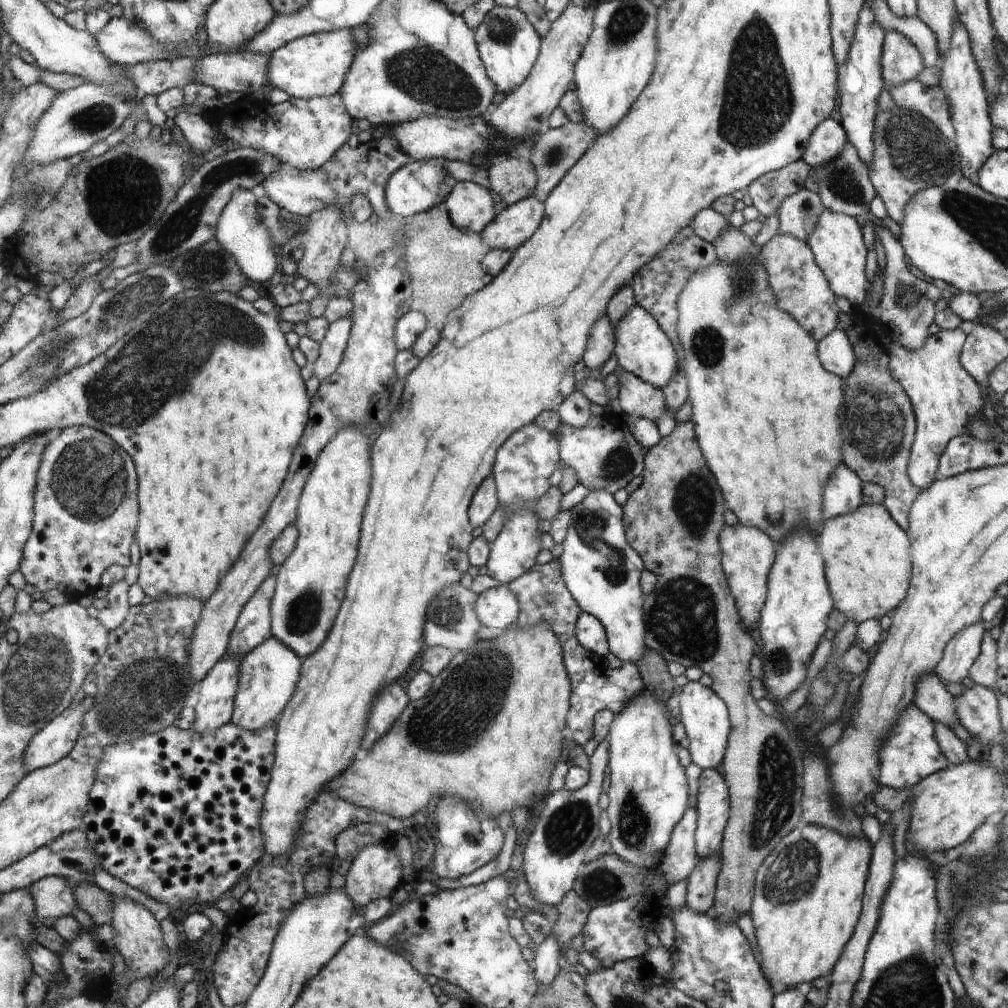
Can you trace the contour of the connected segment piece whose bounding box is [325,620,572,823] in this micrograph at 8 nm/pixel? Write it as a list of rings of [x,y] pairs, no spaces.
[[[544,620],[538,622],[536,626],[528,626],[528,628],[520,628],[518,624],[514,624],[504,634],[500,634],[496,638],[491,640],[482,639],[470,650],[455,653],[454,658],[450,660],[450,664],[446,666],[446,670],[440,676],[436,676],[436,682],[432,682],[432,694],[426,694],[426,696],[412,701],[404,709],[402,716],[395,722],[390,732],[384,734],[380,738],[380,742],[376,742],[376,748],[370,750],[368,754],[361,752],[360,756],[352,762],[352,766],[342,776],[334,778],[325,790],[336,792],[342,800],[352,802],[354,806],[388,814],[392,818],[405,818],[411,823],[414,823],[414,814],[420,811],[427,812],[428,806],[426,804],[428,804],[432,794],[436,794],[439,801],[446,798],[448,794],[456,794],[458,798],[466,800],[474,808],[476,814],[482,812],[488,818],[498,818],[504,812],[512,814],[518,807],[532,810],[540,802],[540,798],[548,792],[548,778],[552,774],[552,768],[554,768],[556,760],[560,758],[560,750],[562,750],[562,744],[564,744],[562,730],[566,726],[566,714],[568,714],[570,708],[571,690],[569,674],[566,674],[564,660],[562,660],[562,646],[560,646],[560,640],[556,638],[556,634],[550,628],[550,624],[546,624]]]

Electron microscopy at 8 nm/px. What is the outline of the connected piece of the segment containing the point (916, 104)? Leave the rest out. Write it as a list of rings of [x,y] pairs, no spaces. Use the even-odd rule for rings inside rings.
[[[916,80],[887,88],[896,105],[923,115],[934,126],[939,127],[940,132],[951,142],[954,142],[955,130],[948,110],[948,100],[942,88],[935,85],[927,86]]]

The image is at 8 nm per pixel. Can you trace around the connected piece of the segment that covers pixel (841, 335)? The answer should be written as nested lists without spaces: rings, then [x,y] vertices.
[[[840,328],[834,329],[818,342],[818,356],[820,356],[822,368],[841,379],[850,376],[856,364],[849,338]]]

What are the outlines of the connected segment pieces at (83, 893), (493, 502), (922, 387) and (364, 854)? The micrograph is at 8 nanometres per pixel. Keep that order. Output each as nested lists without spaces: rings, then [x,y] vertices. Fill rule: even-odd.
[[[96,882],[76,884],[74,888],[80,904],[84,904],[85,910],[95,923],[102,925],[114,922],[114,900],[112,900],[114,894],[110,894]]]
[[[490,476],[480,485],[475,497],[472,498],[471,515],[472,526],[480,527],[490,520],[495,510],[499,508],[499,493],[494,476]]]
[[[960,327],[941,329],[936,335],[928,336],[920,350],[908,350],[898,342],[890,344],[892,378],[906,391],[912,406],[915,406],[919,421],[919,432],[908,462],[908,474],[920,492],[932,486],[932,482],[938,478],[940,457],[952,438],[962,436],[968,416],[974,416],[972,422],[976,422],[976,418],[982,418],[980,408],[984,402],[980,398],[980,390],[974,384],[972,375],[964,370],[960,362],[965,344],[966,336]]]
[[[388,843],[372,844],[360,850],[358,856],[351,862],[348,874],[345,876],[346,894],[354,900],[358,908],[362,908],[378,898],[391,898],[394,890],[403,885],[402,864],[396,856],[396,852]]]

